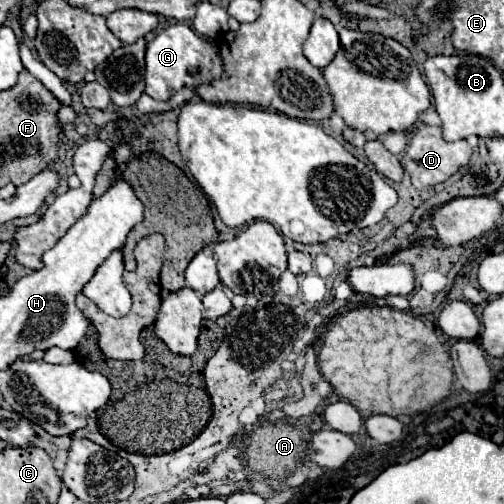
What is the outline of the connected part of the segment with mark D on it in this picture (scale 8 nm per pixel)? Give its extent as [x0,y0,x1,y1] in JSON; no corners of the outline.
[403,126,471,190]

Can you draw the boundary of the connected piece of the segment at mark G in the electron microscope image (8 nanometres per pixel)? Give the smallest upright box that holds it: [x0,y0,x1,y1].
[145,24,221,100]

